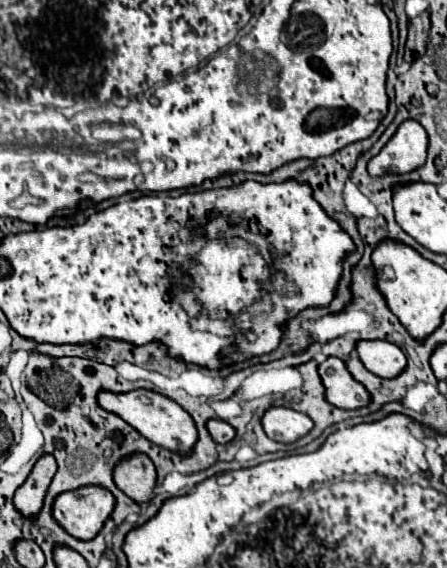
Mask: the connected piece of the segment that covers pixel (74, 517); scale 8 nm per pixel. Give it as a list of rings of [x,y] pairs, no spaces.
[[[87,485],[77,491],[61,493],[53,503],[53,517],[75,539],[89,541],[97,537],[107,517],[113,513],[115,497],[99,485]]]

